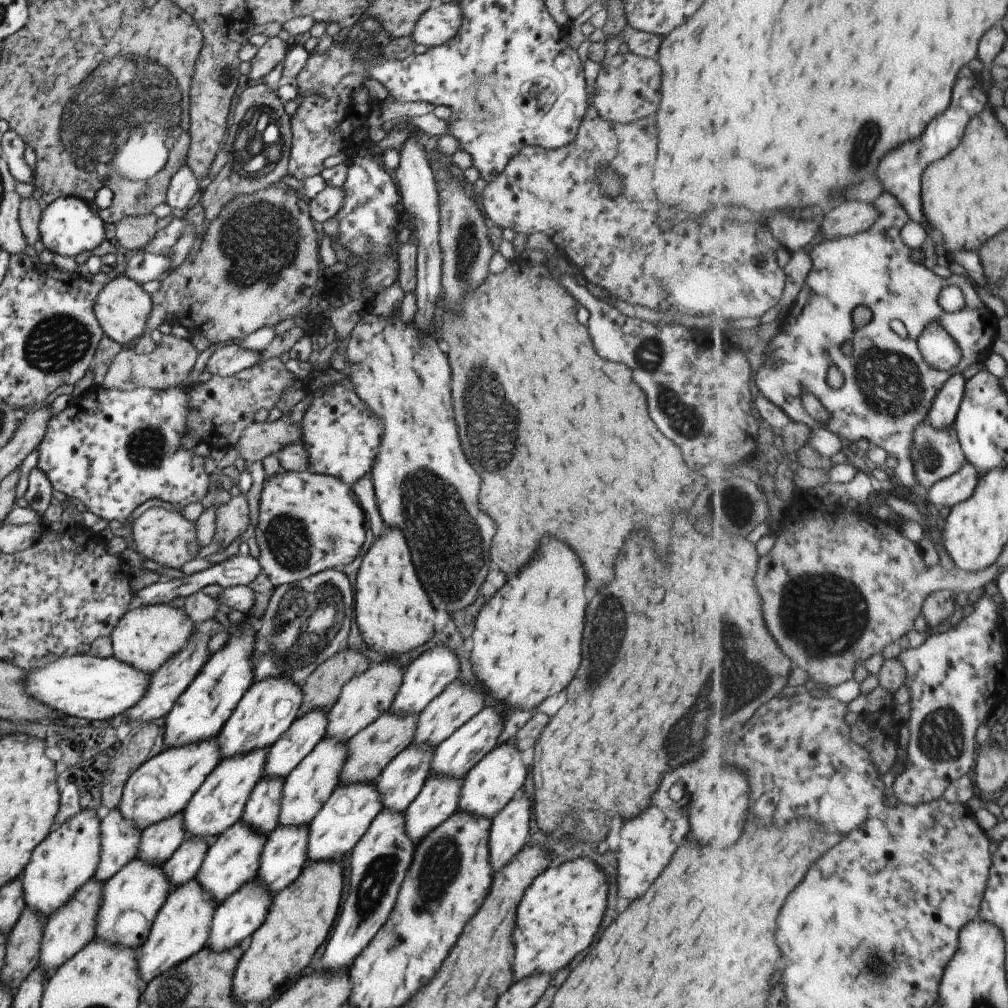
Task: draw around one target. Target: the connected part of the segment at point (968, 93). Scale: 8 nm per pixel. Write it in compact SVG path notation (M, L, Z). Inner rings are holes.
M964 72L954 87L952 106L942 112L941 116L937 116L937 120L932 120L929 132L924 132L919 140L909 140L909 144L901 144L901 148L895 148L893 152L889 152L889 156L885 156L885 160L881 160L881 168L877 168L879 180L885 191L900 200L911 221L921 222L921 224L928 222L922 200L924 172L928 170L929 166L945 158L961 144L972 118L989 106L987 100L989 98L987 91L983 90L983 81L980 75Z

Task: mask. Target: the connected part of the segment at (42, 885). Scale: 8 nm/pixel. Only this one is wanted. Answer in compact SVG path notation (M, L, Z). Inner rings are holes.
M81 809L49 834L31 851L19 878L25 907L32 908L48 918L68 902L83 883L94 876L100 857L100 819L94 809Z

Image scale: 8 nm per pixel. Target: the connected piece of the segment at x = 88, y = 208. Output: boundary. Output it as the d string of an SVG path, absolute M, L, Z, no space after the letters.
M57 197L53 202L40 212L38 222L39 238L44 248L49 250L53 255L61 255L64 257L74 257L83 250L93 250L103 240L103 222L97 214L98 209L93 205L82 201L77 197Z

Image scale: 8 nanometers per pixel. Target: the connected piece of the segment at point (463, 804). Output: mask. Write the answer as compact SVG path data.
M512 739L495 745L463 776L457 810L490 819L523 789L526 768L521 761L521 752Z

